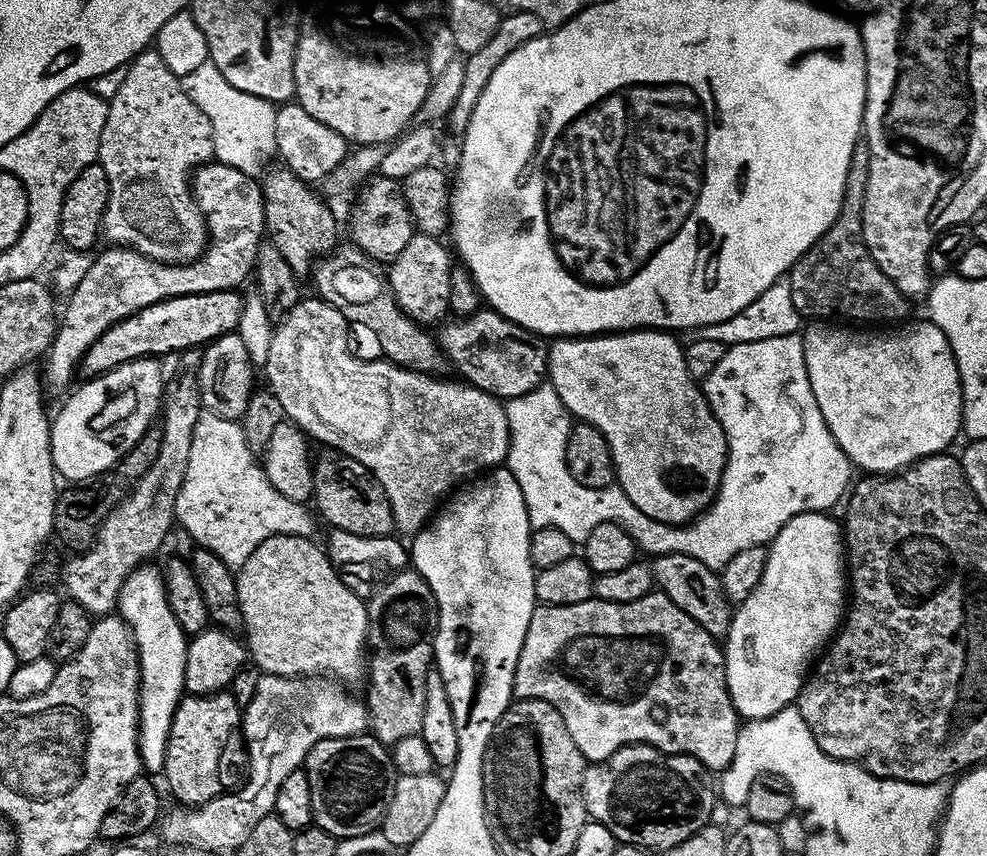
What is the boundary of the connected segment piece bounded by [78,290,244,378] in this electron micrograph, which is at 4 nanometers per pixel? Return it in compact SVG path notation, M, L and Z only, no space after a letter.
M218 290L216 293L198 293L198 294L186 294L185 296L174 297L174 298L166 298L162 302L154 302L150 306L146 306L142 310L138 310L134 314L130 314L126 318L122 318L116 323L114 326L110 326L106 331L99 336L97 340L94 341L90 345L90 347L86 350L86 354L80 359L80 363L78 365L79 375L84 375L84 378L91 378L94 376L103 376L104 373L109 372L110 370L114 370L118 366L122 366L126 362L130 362L131 360L143 360L145 358L164 358L164 355L167 352L176 352L176 354L183 353L185 350L196 350L201 346L207 346L212 343L212 341L218 339L218 337L223 336L225 334L232 334L237 331L239 326L239 315L242 314L243 308L243 299L241 293L239 291L228 291L228 290Z

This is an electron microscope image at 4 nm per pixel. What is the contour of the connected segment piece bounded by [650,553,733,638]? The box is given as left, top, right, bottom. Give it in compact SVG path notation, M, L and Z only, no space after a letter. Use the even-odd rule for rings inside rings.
M661 553L651 561L652 577L659 591L665 592L679 609L689 614L715 638L725 637L732 624L732 604L722 588L721 577L713 568L689 555Z

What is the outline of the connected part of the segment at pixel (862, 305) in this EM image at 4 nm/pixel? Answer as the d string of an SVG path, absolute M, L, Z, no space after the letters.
M861 138L856 141L852 151L842 206L834 222L822 234L822 238L818 238L818 242L806 250L806 254L796 259L790 269L790 290L793 291L794 306L801 317L819 318L824 322L861 320L864 326L880 326L883 320L900 322L905 319L903 316L908 312L903 296L905 293L894 286L886 274L882 274L864 241L864 199L869 166L868 141Z

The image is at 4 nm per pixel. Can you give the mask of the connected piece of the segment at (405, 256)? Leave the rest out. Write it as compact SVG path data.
M417 231L406 242L402 254L391 261L387 269L388 285L392 287L398 306L409 318L421 326L432 326L435 320L443 321L449 315L450 272L454 265L454 256L449 245L443 239L436 239Z

